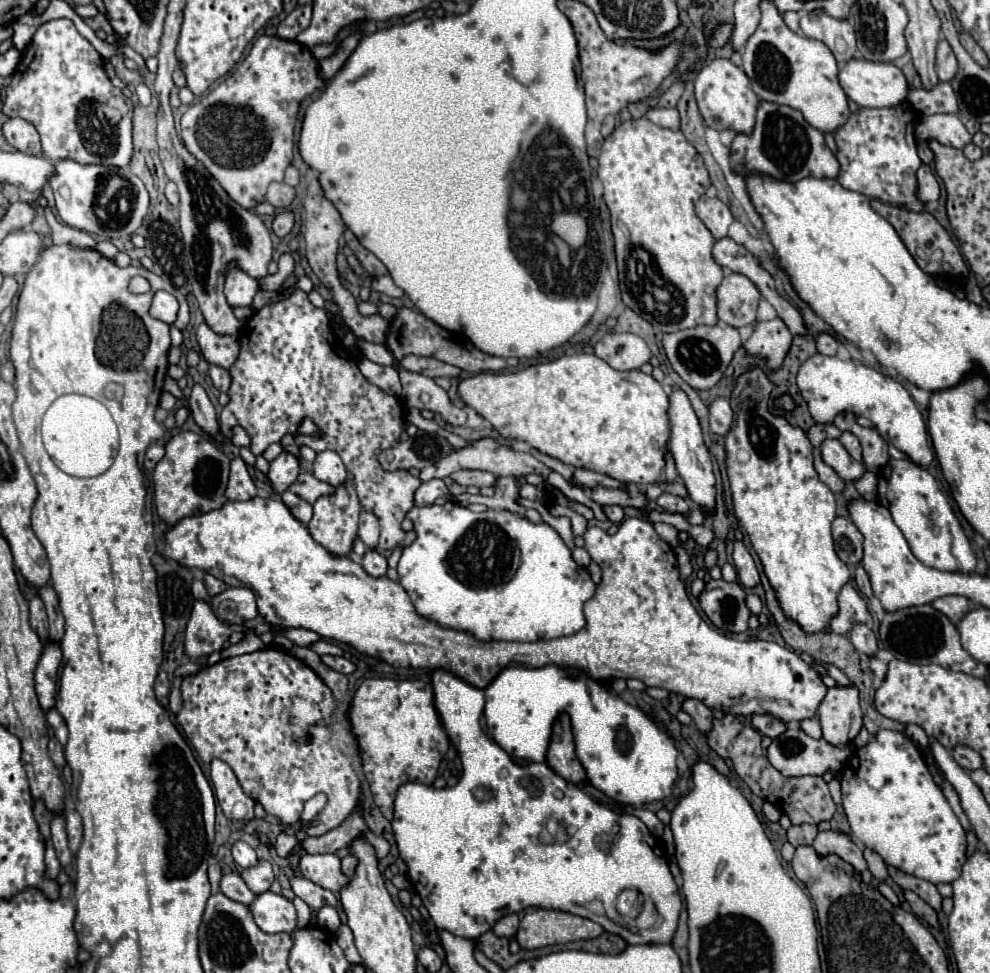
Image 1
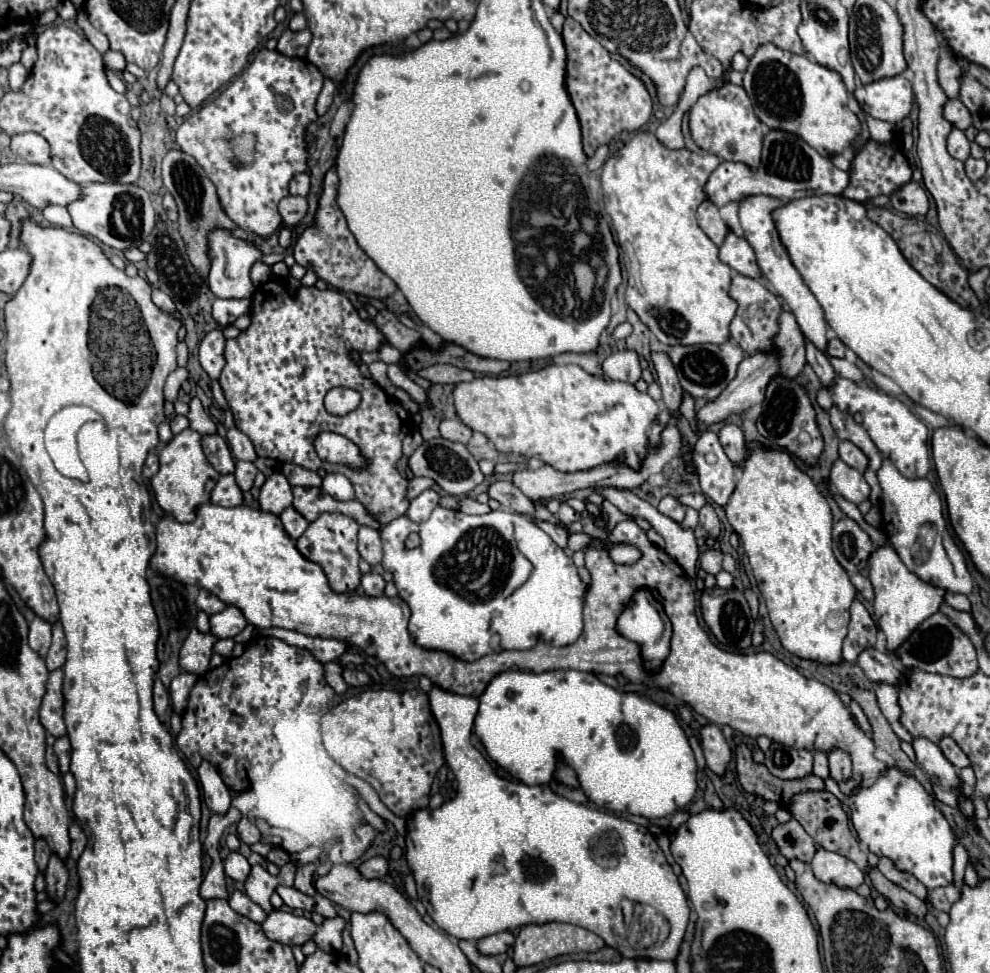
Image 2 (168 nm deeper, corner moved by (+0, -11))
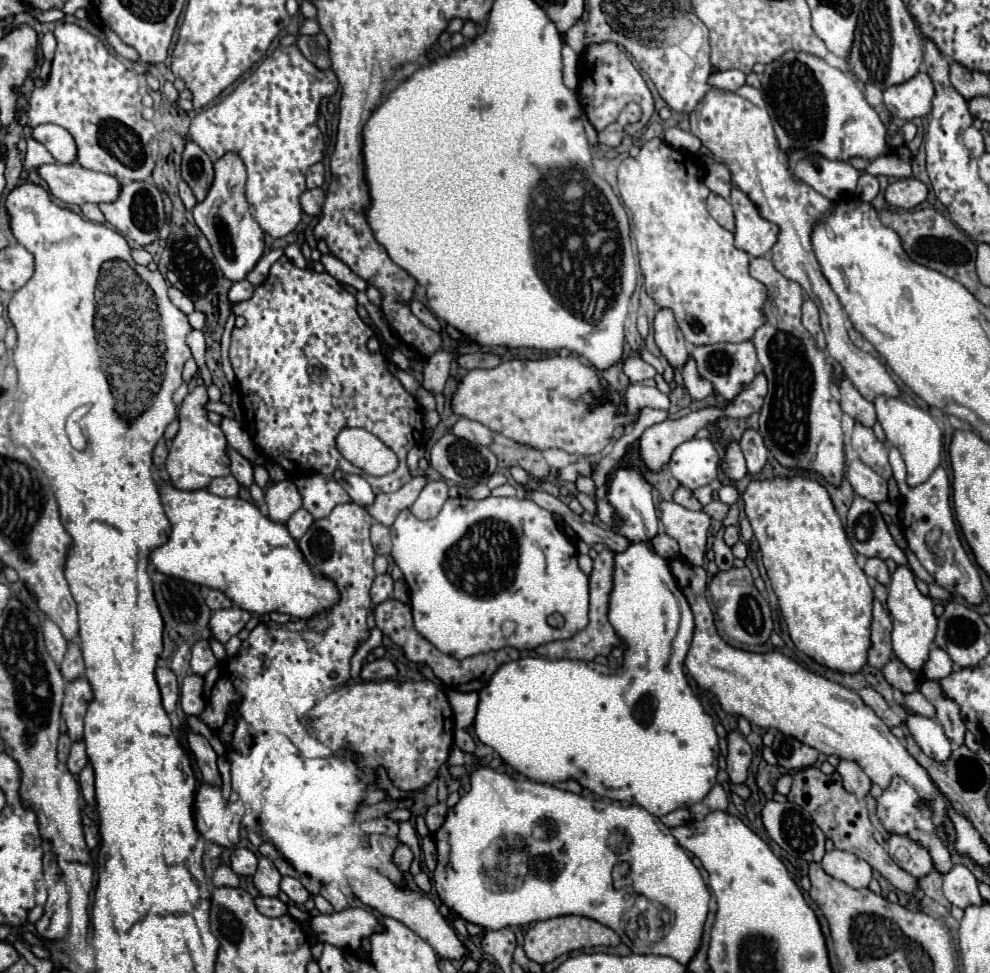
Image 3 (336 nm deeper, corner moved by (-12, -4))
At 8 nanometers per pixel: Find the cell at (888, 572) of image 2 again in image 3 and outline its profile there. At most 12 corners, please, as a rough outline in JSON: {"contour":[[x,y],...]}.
{"contour":[[908,566],[888,588],[892,650],[922,672],[936,636],[934,602]]}

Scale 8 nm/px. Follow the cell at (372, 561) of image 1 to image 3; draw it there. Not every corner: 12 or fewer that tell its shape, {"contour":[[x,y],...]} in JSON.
{"contour":[[376,576],[370,596],[374,604],[392,598],[392,576]]}

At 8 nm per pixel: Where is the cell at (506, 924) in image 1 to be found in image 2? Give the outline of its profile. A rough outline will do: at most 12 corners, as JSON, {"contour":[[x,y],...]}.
{"contour":[[510,931],[480,939],[482,955],[498,955],[514,945]]}

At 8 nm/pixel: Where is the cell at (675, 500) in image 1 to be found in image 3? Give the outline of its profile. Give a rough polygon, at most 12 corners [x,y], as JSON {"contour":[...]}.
{"contour":[[684,486],[674,492],[674,502],[688,510],[702,510],[692,490]]}

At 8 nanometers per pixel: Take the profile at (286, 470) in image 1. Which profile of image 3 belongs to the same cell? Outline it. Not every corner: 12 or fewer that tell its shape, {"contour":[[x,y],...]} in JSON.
{"contour":[[292,480],[266,490],[268,518],[286,524],[302,506]]}

